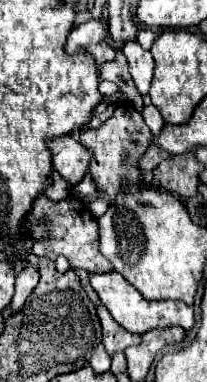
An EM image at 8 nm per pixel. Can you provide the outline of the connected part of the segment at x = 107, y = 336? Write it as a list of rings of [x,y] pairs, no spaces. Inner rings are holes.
[[[102,304],[98,306],[98,318],[102,324],[102,344],[106,346],[108,354],[124,352],[128,346],[140,344],[140,336],[134,336],[134,334],[126,332],[120,324],[116,324],[116,320],[110,316],[106,306],[102,306]]]

